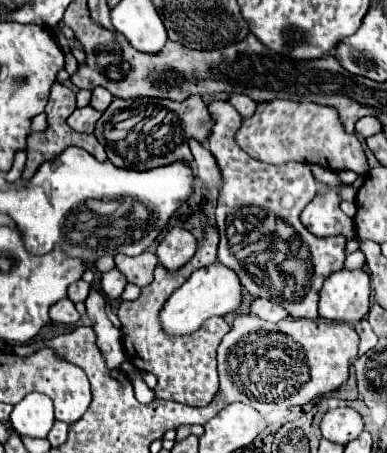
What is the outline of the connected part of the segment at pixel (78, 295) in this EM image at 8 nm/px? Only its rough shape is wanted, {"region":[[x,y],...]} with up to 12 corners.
{"region":[[78,280],[70,286],[68,298],[84,302],[90,292],[90,284]]}

